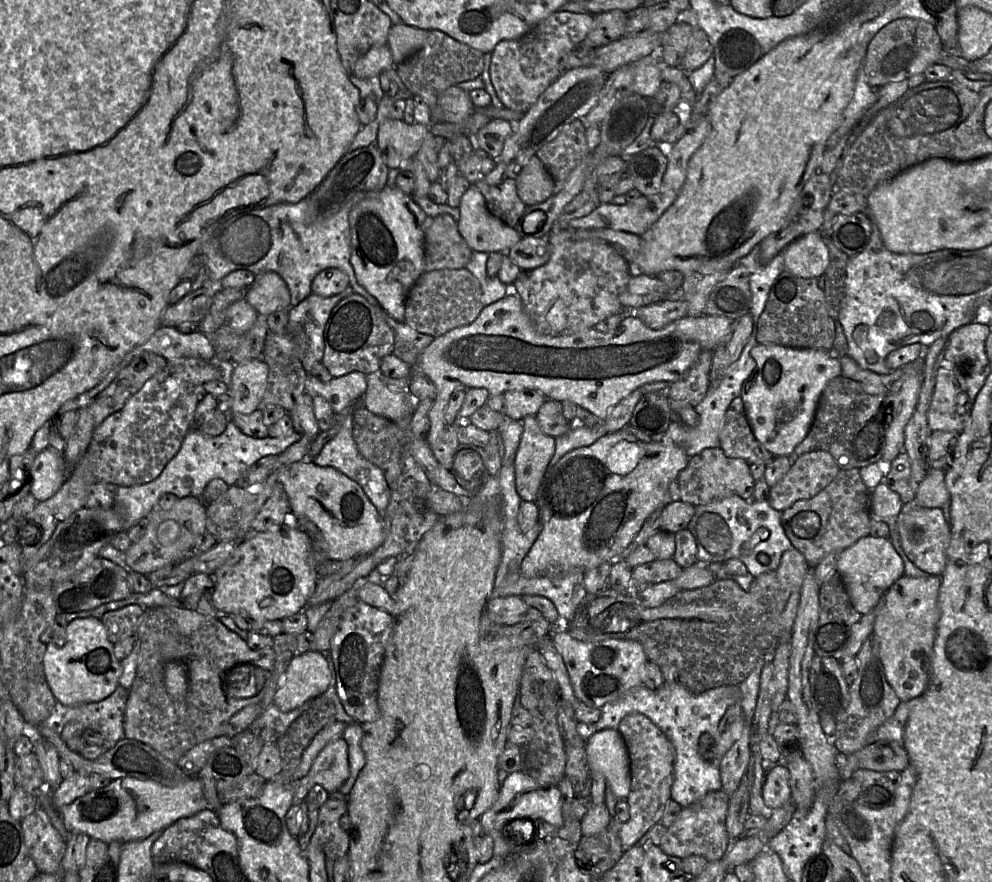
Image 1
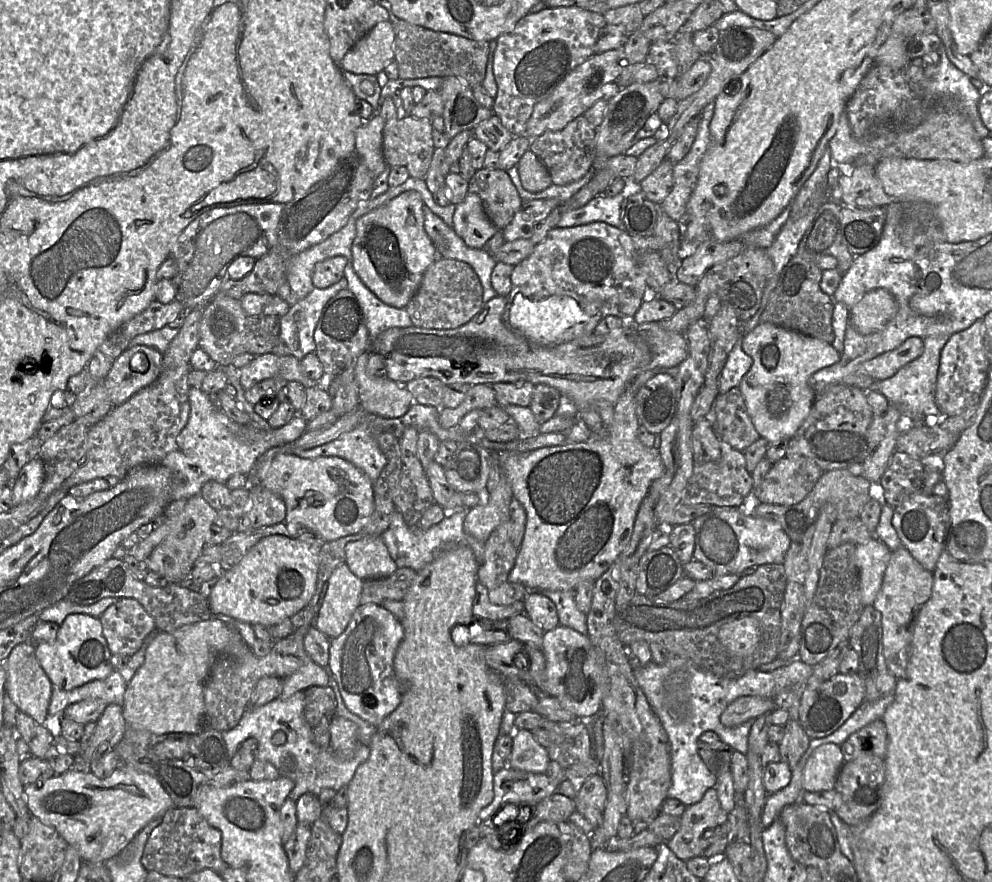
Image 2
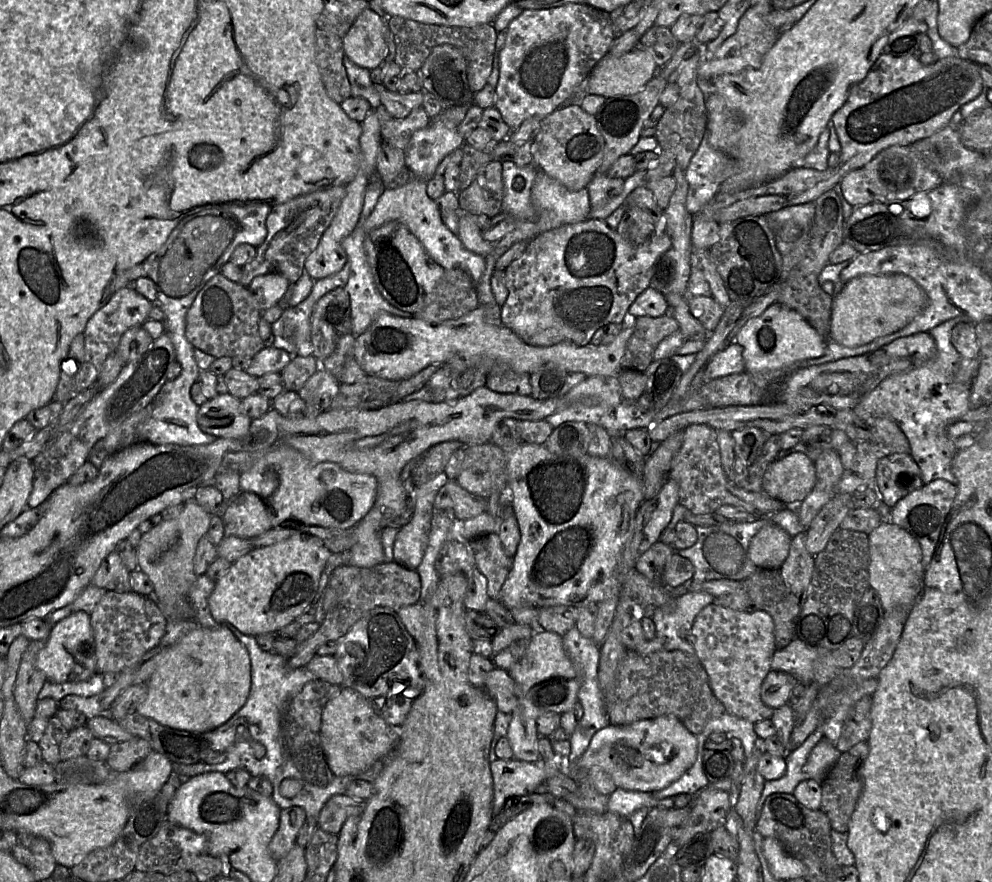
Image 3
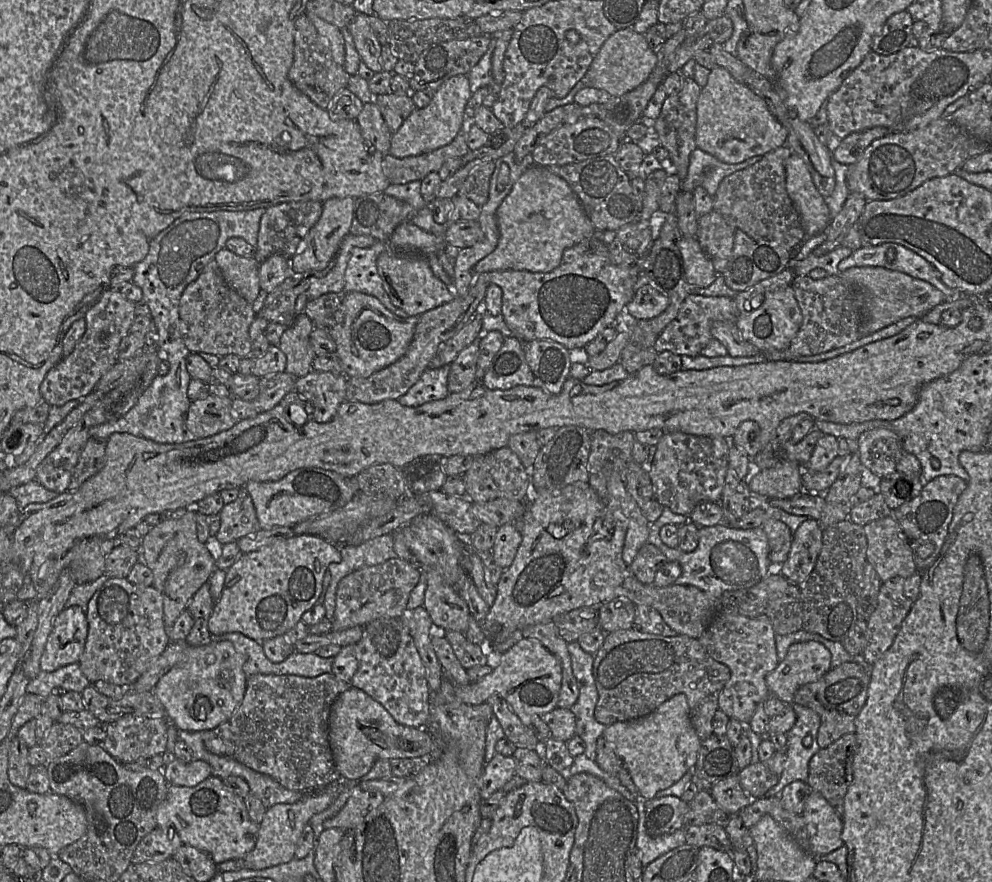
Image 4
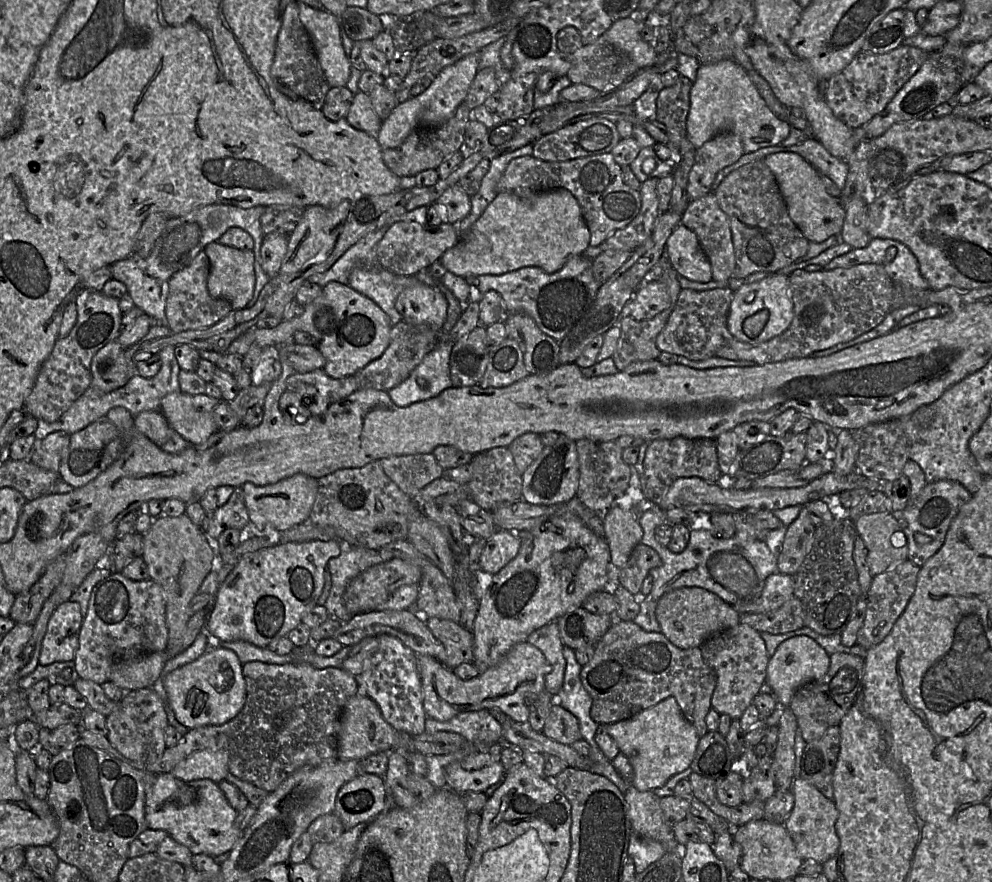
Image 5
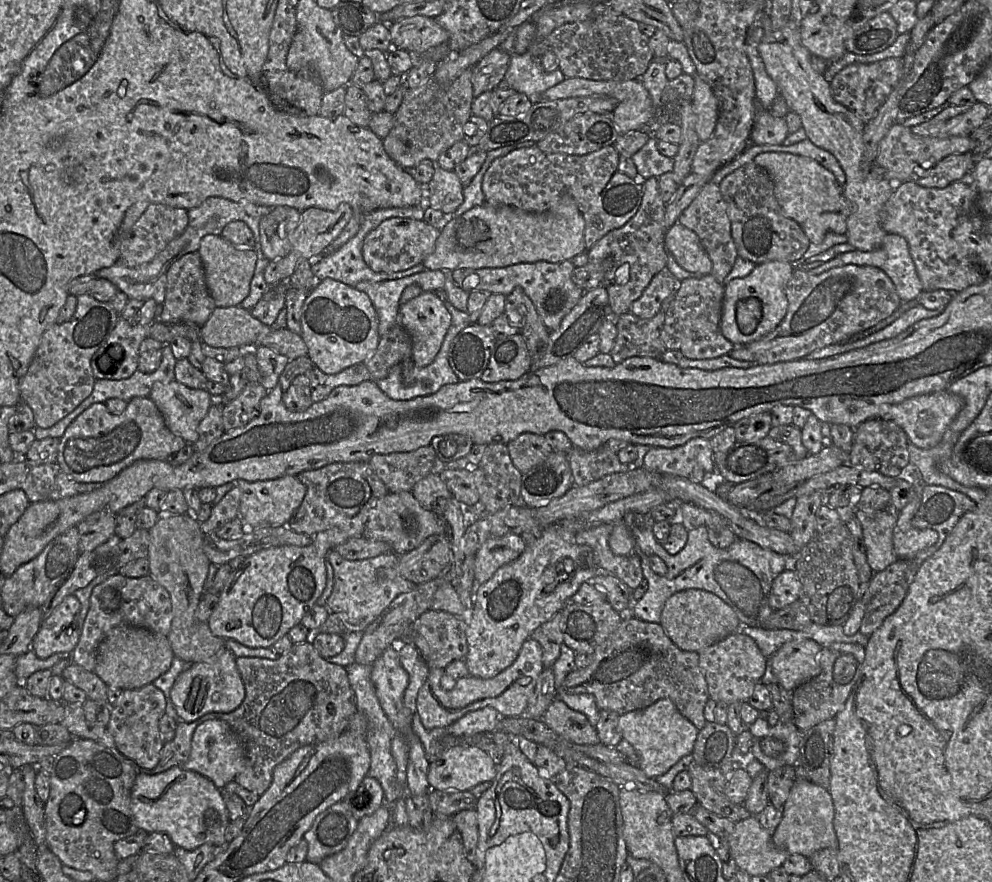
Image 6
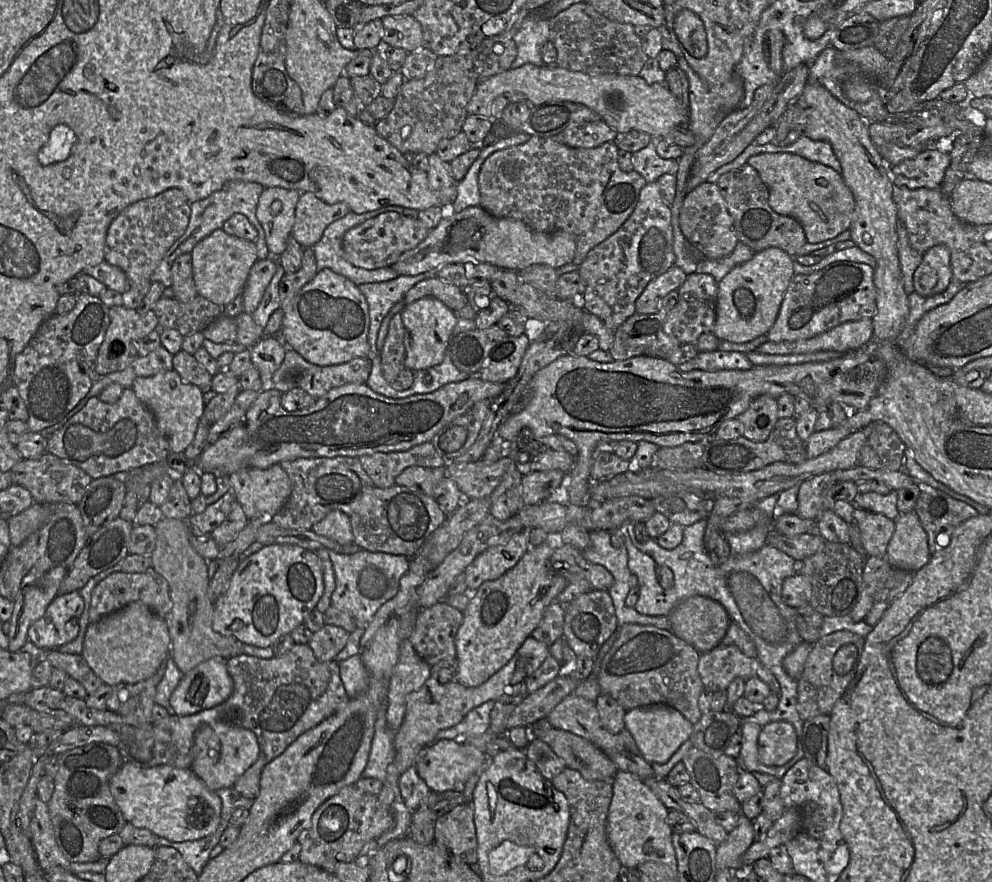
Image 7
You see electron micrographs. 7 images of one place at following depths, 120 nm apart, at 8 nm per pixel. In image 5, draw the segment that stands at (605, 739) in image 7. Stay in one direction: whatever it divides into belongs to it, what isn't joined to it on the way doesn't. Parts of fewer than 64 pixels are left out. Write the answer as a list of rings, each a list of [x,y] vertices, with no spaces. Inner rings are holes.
[[[559,703],[552,705],[542,732],[550,739],[567,745],[582,739],[579,719]]]

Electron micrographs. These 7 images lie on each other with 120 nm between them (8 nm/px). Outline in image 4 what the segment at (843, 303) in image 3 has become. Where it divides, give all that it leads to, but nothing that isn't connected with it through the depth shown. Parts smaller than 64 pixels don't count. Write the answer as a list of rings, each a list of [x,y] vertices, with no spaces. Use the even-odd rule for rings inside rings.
[[[852,267],[840,272],[839,276],[863,291],[861,328],[864,335],[874,333],[906,317],[921,318],[947,299],[940,290],[926,281],[882,267]]]

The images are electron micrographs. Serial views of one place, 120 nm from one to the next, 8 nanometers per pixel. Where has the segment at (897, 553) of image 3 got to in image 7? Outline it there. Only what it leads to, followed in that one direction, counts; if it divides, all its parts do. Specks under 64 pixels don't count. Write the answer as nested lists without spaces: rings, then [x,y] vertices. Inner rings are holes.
[[[856,507],[857,521],[862,544],[869,556],[886,557],[887,547],[895,530],[895,521],[881,513]]]

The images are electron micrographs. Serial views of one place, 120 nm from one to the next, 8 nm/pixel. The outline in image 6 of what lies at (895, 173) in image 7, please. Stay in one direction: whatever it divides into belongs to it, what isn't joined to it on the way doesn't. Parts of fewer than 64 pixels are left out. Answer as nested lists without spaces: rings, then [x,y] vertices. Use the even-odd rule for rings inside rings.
[[[971,152],[956,153],[944,157],[929,170],[919,170],[911,180],[927,188],[944,188],[950,183],[967,179],[974,167]]]

